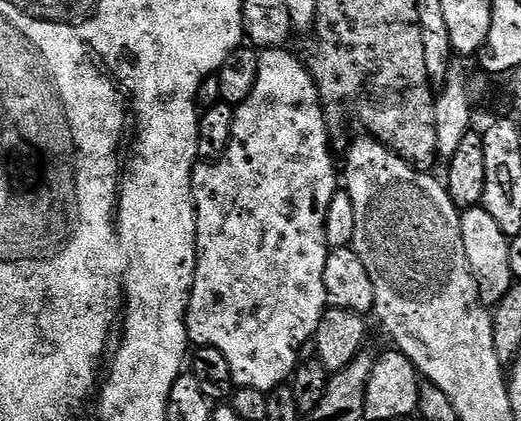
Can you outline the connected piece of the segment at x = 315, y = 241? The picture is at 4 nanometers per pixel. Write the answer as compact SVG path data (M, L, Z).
M289 48L280 49L263 49L258 55L258 74L256 75L256 87L252 87L252 95L248 95L248 99L244 99L242 105L237 106L234 111L234 122L232 123L232 139L228 143L228 151L224 151L224 155L219 161L211 161L209 163L195 164L192 175L190 176L190 196L194 199L194 218L196 219L196 267L194 268L194 282L190 288L190 301L186 304L186 336L195 346L207 345L216 351L220 351L220 355L224 355L224 359L228 359L228 367L230 368L230 380L238 387L252 387L261 393L269 393L270 390L278 388L279 385L289 382L291 373L294 372L295 365L298 364L297 349L306 341L313 338L315 331L323 313L326 312L328 306L326 304L326 295L324 293L324 263L326 262L326 254L328 246L326 244L326 236L324 235L324 223L328 213L328 203L332 203L335 193L340 189L340 173L334 170L334 157L330 154L330 133L326 130L328 126L328 118L324 112L324 106L318 96L318 86L314 83L311 70L302 66L302 61L294 53L289 53Z

